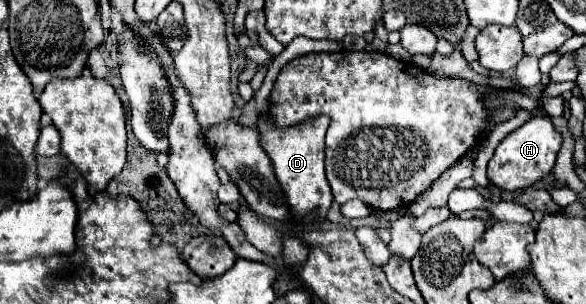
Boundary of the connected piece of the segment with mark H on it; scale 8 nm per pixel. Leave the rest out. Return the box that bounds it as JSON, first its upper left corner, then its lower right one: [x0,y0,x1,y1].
[487,116,563,192]

